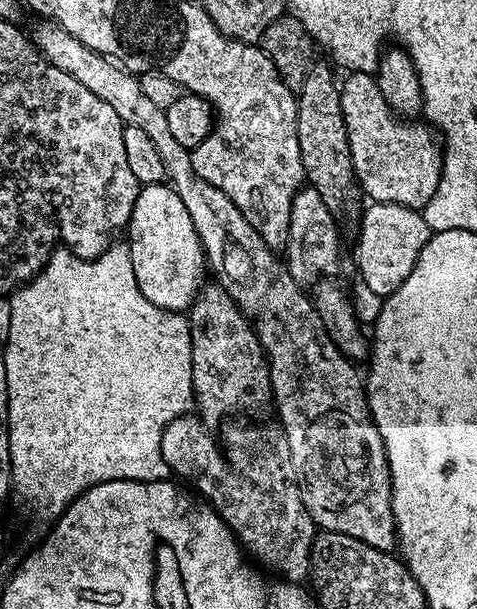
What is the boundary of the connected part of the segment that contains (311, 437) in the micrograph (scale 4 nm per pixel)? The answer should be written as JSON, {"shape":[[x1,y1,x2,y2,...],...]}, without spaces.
{"shape":[[43,20,32,32,32,40,38,46,38,52,46,60,51,61,60,71,68,71,72,79,84,83,84,87,94,95,111,104,125,125,140,128,155,144,157,154,164,163,167,180,171,188,177,191,184,207,188,207,188,215,192,215,192,223,196,227,196,235,206,252,206,264,213,280,221,285,222,290,237,303,239,311,245,313,252,322,258,341,266,353,266,361,270,365,270,392,273,404,278,404,278,417,284,435,288,439,288,451,292,455,292,467,298,477,298,486,304,507,314,520,319,530,338,532,362,540,374,548,390,551,396,545,394,512,392,511,392,487,390,486,390,468,384,451,384,443,380,439,380,431,376,431,370,420,370,408,366,402,366,387,363,374,351,358,338,350,338,344,326,333,320,315,314,309,314,302,309,296,302,294,303,286,295,281,290,270,280,260,275,250,244,219,240,207,228,199,228,195,219,188,212,187,204,179,200,179,191,163,191,150,181,146,172,137,169,130,165,110,157,108,149,102,140,91,138,77,126,70,110,58,100,56,84,47,78,39,68,35,53,21]]}

